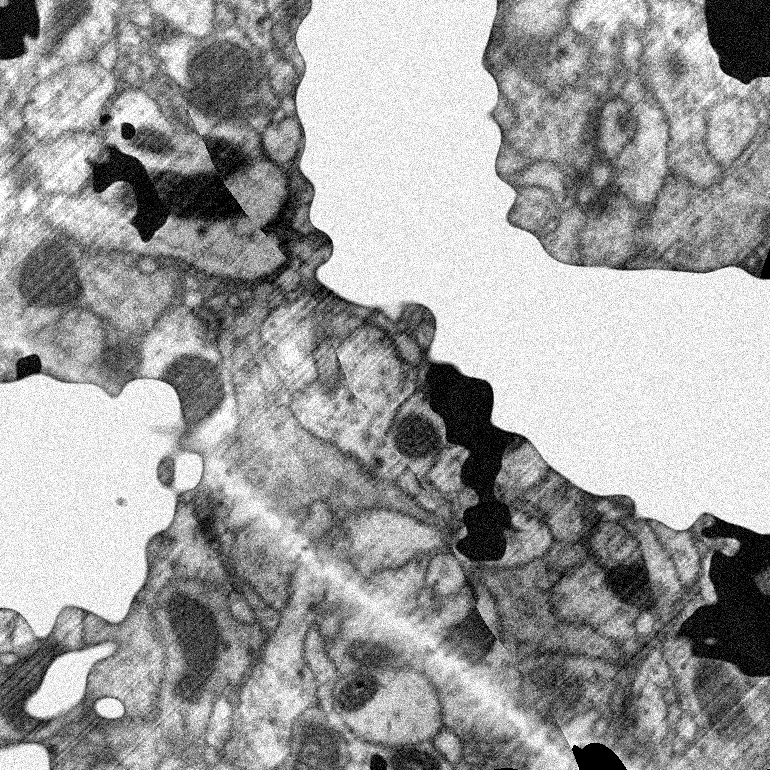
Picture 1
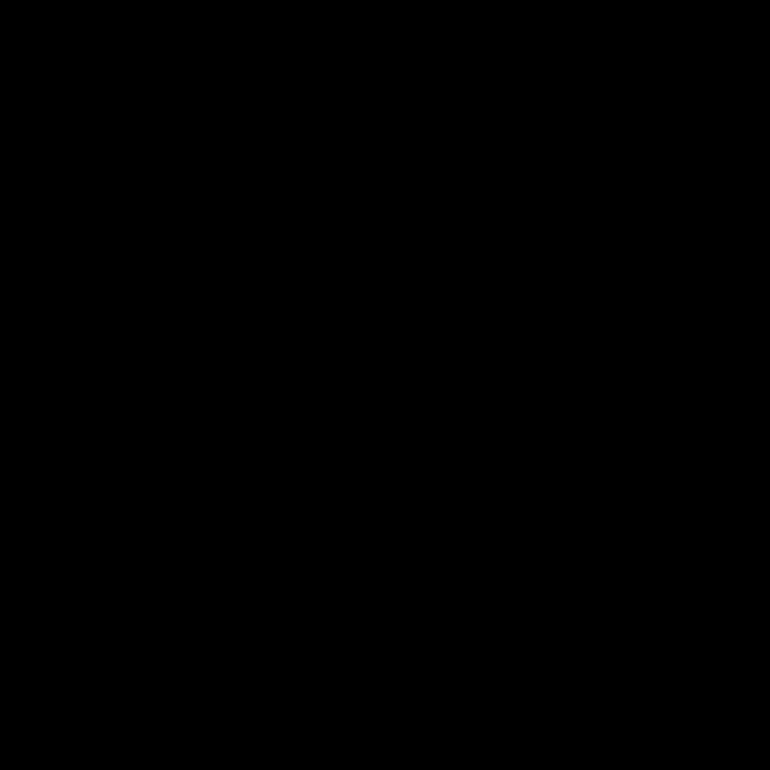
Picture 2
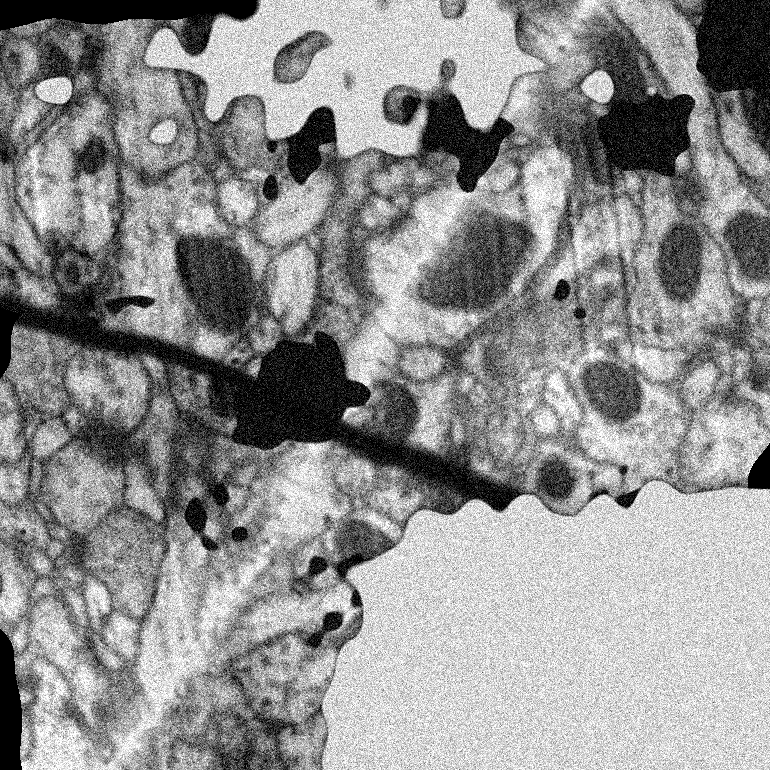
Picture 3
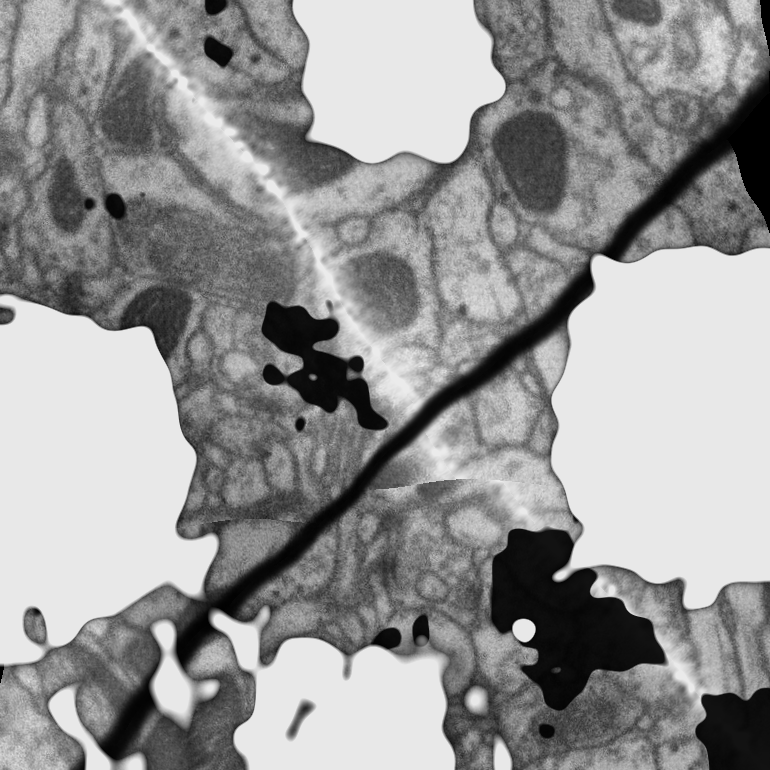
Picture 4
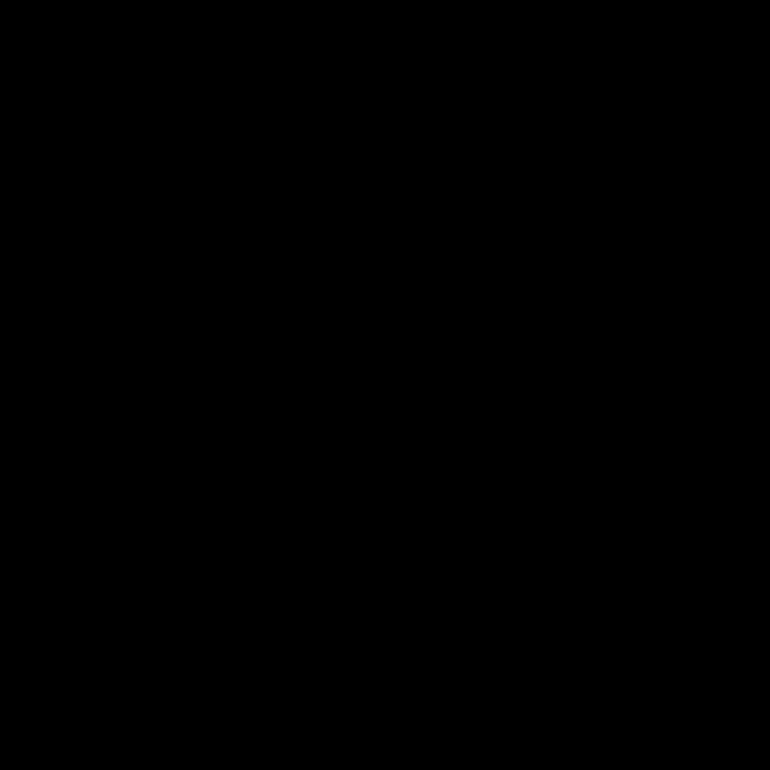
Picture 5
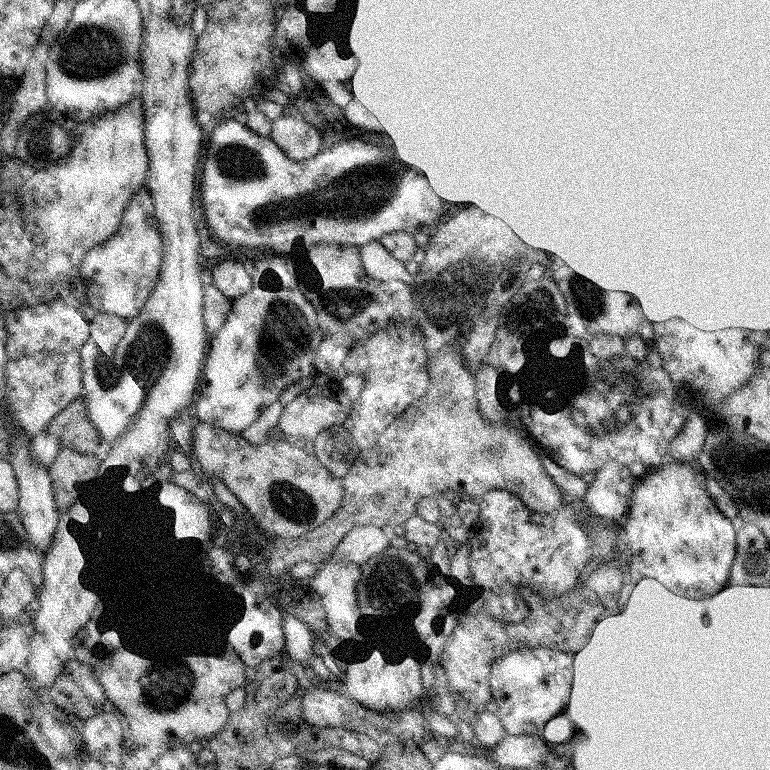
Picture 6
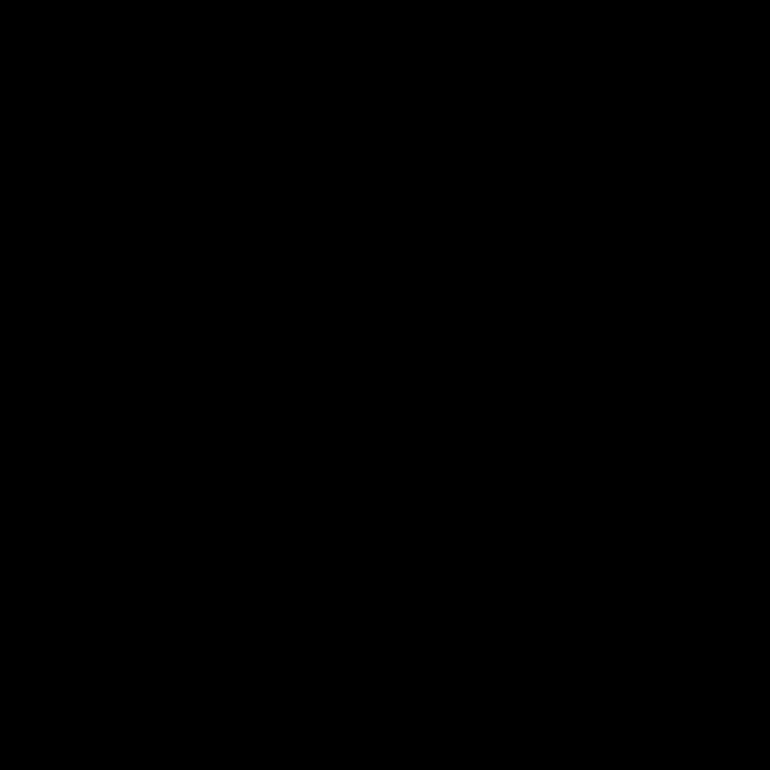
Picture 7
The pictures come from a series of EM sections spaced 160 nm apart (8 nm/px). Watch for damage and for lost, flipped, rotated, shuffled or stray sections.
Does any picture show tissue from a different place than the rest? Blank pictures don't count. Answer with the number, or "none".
none

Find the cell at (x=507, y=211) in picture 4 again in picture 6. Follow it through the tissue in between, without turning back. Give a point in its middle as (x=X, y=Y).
(x=231, y=279)

